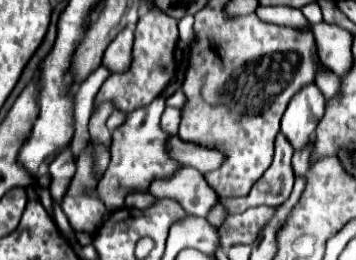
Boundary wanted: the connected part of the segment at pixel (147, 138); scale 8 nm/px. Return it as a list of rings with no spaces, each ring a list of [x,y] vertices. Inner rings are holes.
[[[158,96],[152,104],[130,112],[128,120],[114,130],[112,144],[110,144],[110,152],[112,152],[110,168],[106,170],[104,178],[96,186],[96,194],[104,202],[108,212],[122,208],[124,198],[128,194],[146,192],[146,188],[150,188],[150,180],[172,176],[178,168],[182,168],[166,152],[166,140],[170,138],[170,134],[166,134],[160,128],[160,116],[164,112],[164,106],[166,106],[164,98]]]

